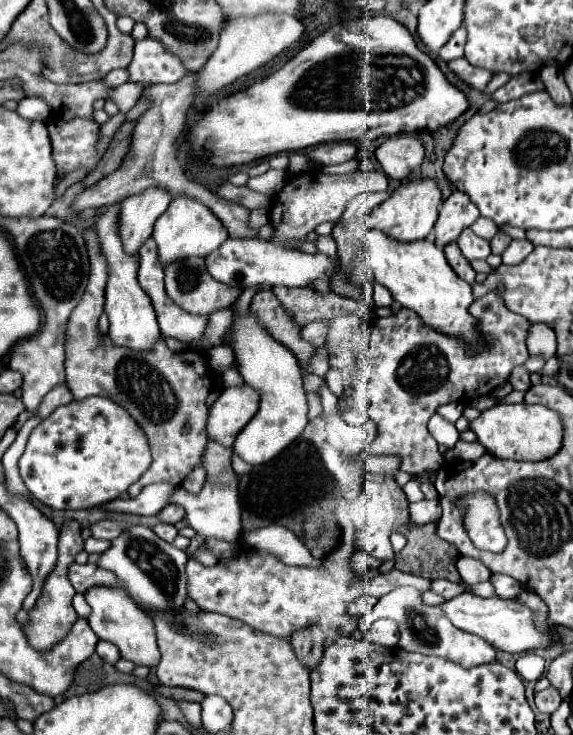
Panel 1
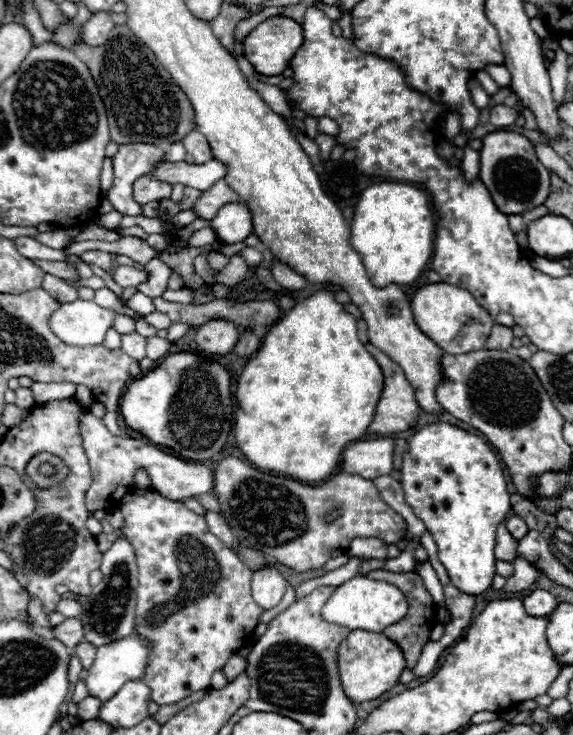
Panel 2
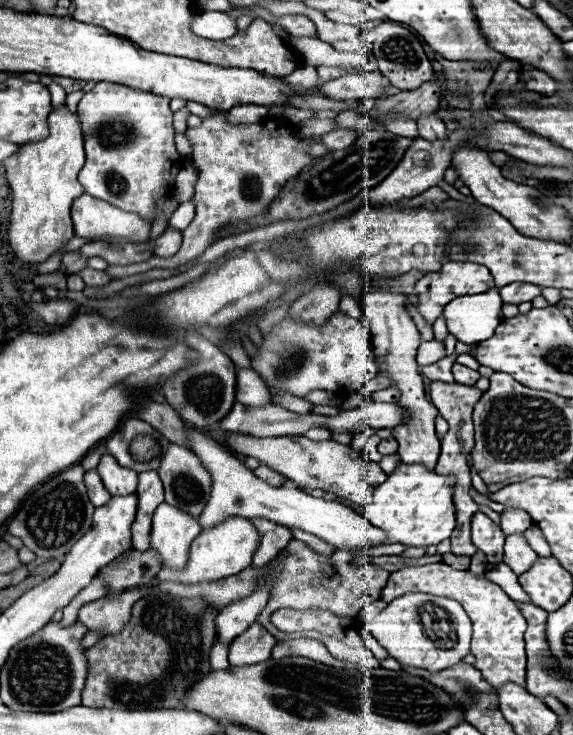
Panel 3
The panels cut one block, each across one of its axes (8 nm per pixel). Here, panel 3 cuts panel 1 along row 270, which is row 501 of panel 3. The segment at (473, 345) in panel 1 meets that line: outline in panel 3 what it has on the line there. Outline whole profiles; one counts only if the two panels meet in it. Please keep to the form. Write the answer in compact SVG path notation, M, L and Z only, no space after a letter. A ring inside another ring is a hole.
M400 464L394 474L380 484L372 496L372 502L366 506L368 518L374 526L380 526L388 532L388 544L402 542L406 546L430 546L440 544L442 540L450 538L452 530L456 528L456 506L454 506L454 484L456 476L442 476L434 470L428 470L424 464Z

